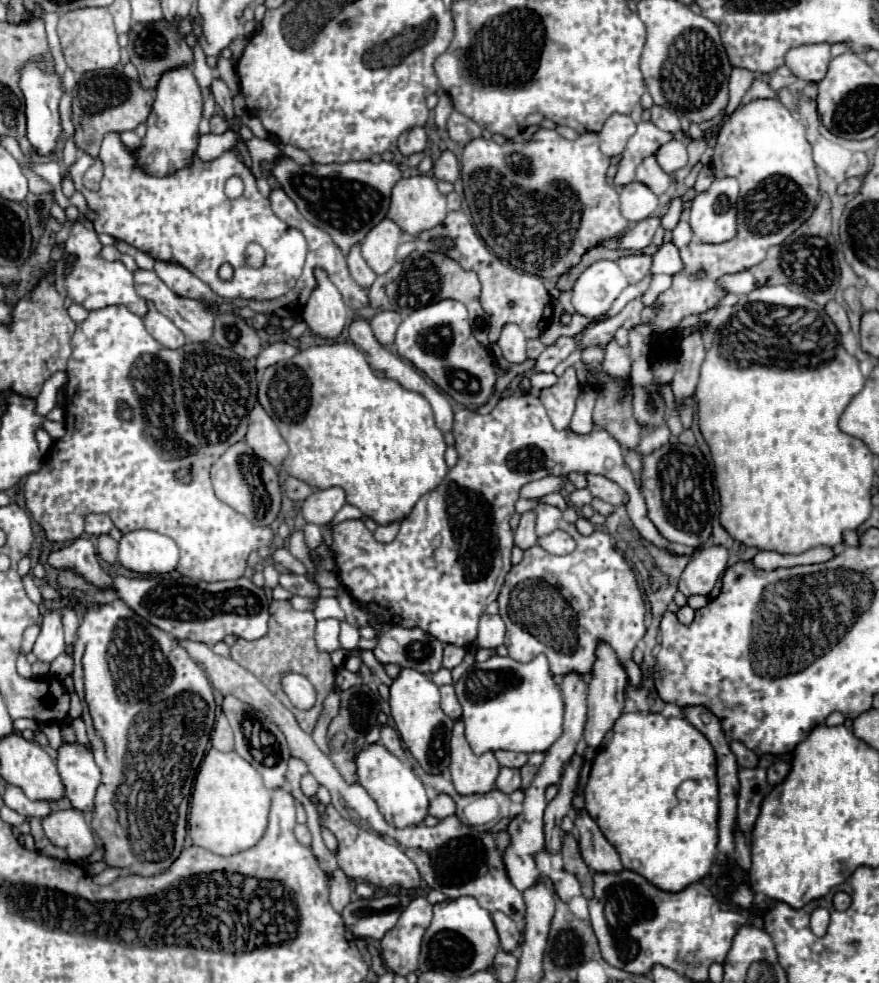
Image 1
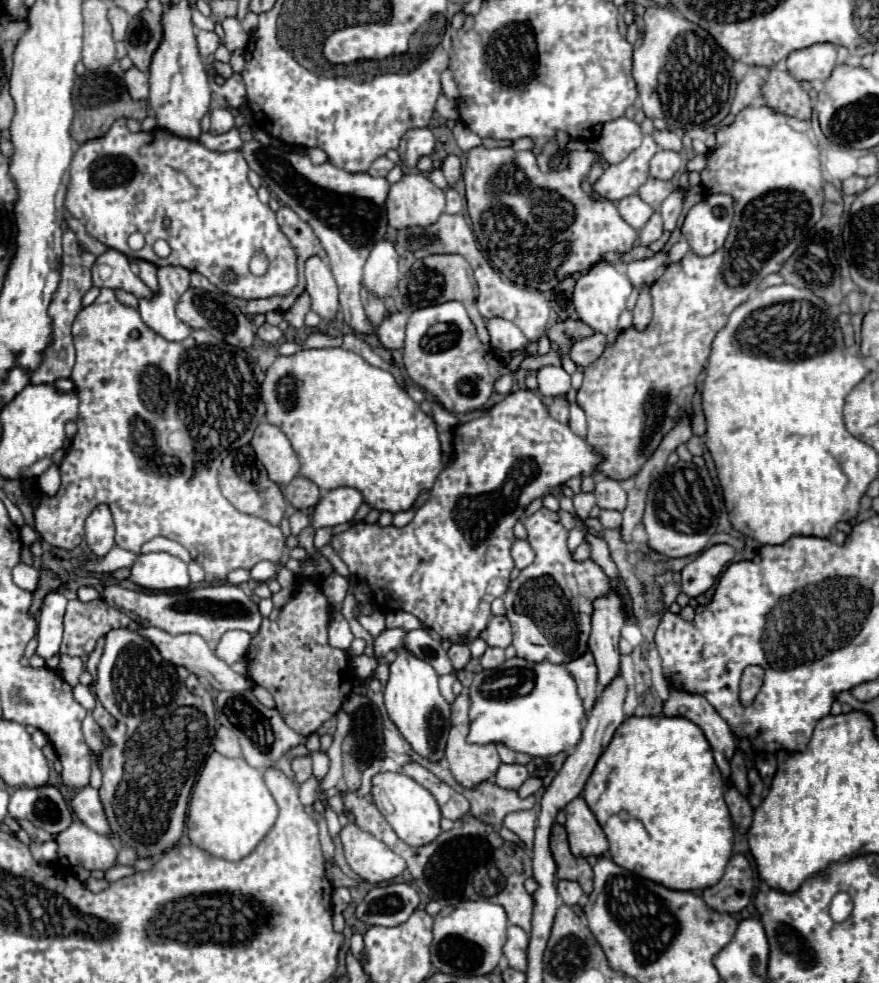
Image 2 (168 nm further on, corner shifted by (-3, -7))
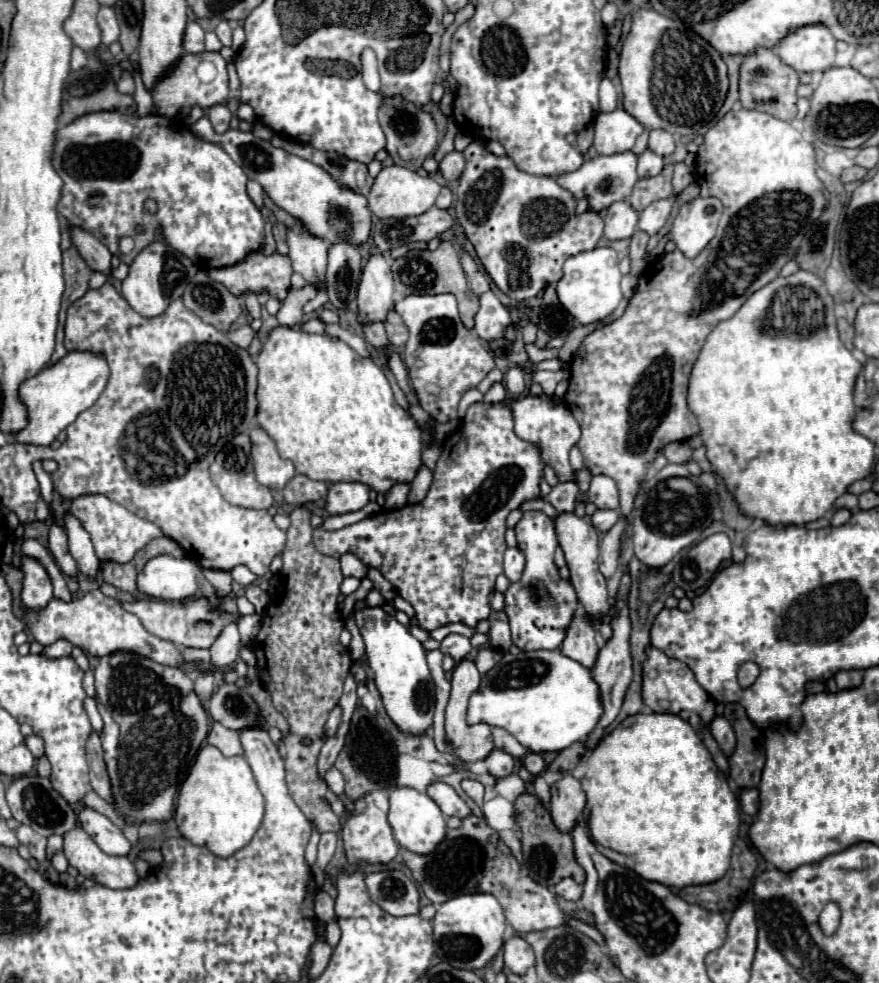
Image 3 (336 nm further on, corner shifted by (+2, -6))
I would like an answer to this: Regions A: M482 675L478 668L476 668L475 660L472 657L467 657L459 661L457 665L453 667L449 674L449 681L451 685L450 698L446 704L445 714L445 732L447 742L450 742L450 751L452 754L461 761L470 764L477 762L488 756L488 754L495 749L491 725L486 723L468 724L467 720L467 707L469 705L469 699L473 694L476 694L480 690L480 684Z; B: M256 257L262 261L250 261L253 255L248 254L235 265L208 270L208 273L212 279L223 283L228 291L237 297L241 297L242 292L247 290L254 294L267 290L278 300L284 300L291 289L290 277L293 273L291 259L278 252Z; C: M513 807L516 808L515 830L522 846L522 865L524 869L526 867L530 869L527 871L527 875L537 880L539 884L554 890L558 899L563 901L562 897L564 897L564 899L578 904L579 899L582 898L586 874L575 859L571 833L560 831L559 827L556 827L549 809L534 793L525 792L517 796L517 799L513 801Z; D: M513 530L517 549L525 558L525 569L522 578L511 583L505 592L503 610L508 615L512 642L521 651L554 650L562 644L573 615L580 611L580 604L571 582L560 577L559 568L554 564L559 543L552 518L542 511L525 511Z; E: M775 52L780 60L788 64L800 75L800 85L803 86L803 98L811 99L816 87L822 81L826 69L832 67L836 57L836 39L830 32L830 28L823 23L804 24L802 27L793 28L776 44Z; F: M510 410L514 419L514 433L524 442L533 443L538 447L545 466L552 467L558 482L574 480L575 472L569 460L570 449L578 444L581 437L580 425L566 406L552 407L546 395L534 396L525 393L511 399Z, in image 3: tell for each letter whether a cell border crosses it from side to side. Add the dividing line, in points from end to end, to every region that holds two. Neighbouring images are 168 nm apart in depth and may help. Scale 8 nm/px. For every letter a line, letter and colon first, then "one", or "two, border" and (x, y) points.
A: one
B: one
C: two, border (582, 884), (567, 876), (562, 878), (554, 886), (554, 889)
D: one
E: two, border (796, 71), (811, 71), (825, 71)
F: one

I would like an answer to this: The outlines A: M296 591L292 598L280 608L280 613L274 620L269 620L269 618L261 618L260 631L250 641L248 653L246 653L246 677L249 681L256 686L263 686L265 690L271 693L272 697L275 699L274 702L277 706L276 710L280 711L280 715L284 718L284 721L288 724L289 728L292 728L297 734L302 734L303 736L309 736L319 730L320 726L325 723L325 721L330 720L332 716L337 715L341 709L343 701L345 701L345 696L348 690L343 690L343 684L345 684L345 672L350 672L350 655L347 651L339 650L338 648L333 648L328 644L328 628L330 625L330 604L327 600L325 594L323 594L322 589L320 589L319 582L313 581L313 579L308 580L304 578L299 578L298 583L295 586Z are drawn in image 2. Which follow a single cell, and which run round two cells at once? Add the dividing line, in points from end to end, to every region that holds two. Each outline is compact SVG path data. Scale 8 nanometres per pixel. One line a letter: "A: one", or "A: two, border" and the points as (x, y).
A: one

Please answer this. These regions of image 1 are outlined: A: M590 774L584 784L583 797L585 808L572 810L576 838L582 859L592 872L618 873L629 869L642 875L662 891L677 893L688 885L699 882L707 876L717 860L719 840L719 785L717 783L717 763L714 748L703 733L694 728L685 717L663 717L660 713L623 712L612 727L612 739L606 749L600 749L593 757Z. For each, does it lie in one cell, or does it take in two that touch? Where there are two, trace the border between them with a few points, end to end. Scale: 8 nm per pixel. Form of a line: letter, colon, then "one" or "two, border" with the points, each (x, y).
A: two, border (585, 807), (585, 810), (613, 847), (619, 857), (619, 861), (625, 868)

